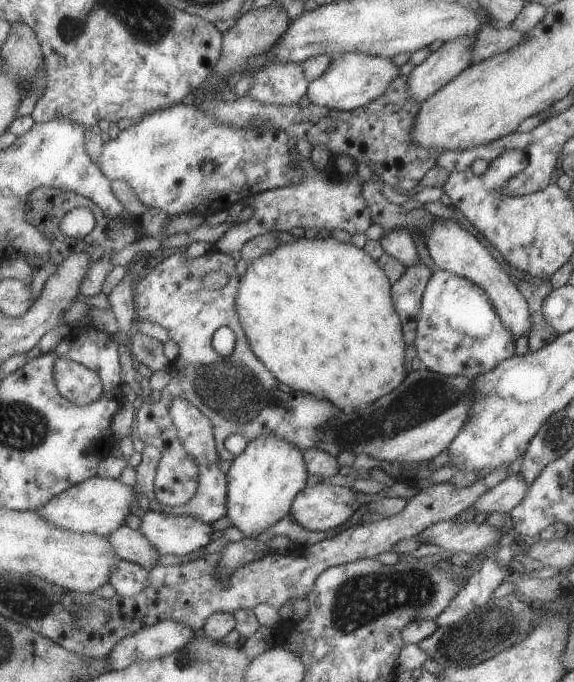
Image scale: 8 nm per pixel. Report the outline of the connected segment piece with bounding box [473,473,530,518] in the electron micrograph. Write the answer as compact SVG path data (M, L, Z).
M510 474L498 486L478 498L473 507L478 512L479 518L487 517L494 512L500 514L510 512L526 498L529 488L530 484L526 484L522 474Z

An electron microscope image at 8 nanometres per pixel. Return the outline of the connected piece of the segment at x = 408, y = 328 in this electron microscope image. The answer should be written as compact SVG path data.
M422 260L405 268L404 274L392 286L392 297L396 303L398 318L401 318L404 342L408 346L415 342L417 320L425 286L430 280L433 269Z

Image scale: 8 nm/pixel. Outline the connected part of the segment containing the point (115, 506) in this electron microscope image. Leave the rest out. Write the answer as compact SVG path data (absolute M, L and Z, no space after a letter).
M96 477L77 484L56 496L50 504L46 504L40 514L48 518L54 526L74 532L88 532L110 536L127 525L130 518L132 500L138 496L135 486L129 486L121 479Z

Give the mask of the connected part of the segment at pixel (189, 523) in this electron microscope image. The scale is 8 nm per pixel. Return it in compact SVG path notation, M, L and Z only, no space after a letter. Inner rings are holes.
M149 510L142 519L141 531L152 540L160 554L188 556L213 542L212 536L218 530L196 516Z

